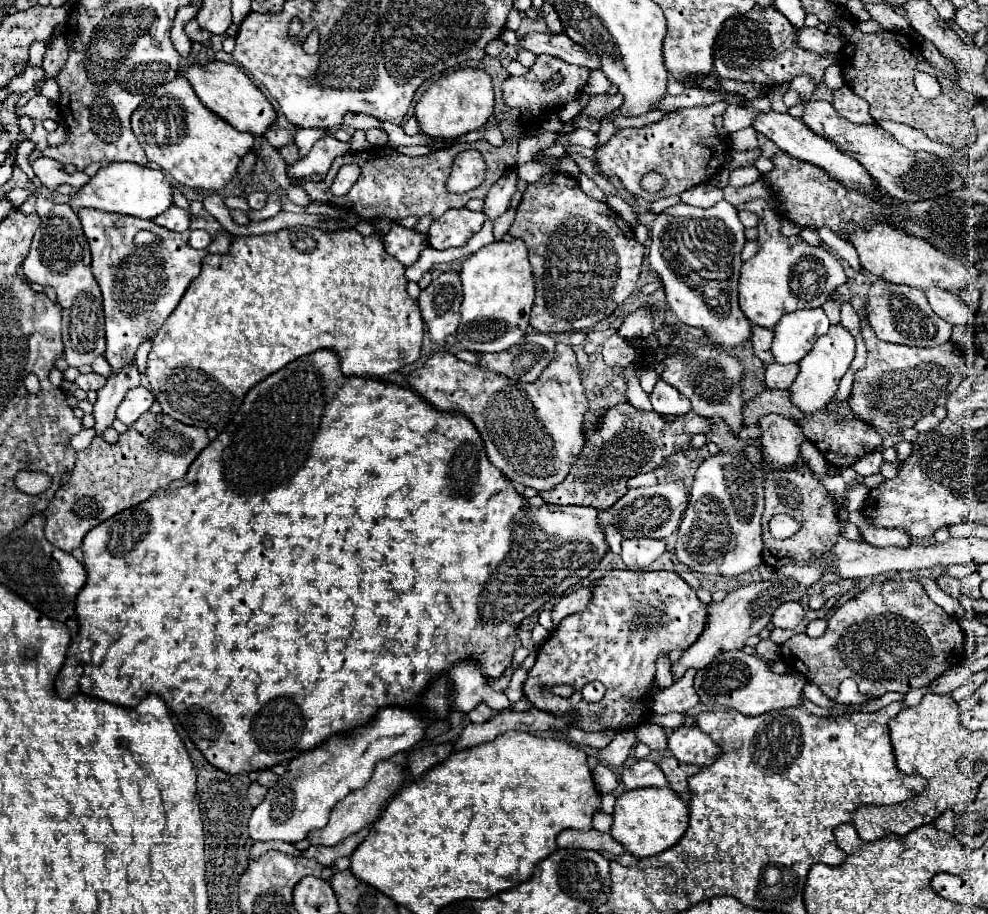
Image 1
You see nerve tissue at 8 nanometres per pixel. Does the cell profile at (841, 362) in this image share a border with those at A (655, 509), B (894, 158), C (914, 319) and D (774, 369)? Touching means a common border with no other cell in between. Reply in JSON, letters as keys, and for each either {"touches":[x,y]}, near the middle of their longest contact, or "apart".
{"A":"apart","B":"apart","C":"apart","D":{"touches":[796,376]}}

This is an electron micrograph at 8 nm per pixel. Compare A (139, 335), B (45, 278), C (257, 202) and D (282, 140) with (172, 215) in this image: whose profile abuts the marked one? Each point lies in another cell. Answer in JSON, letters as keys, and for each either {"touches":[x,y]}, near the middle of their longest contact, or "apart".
{"A":{"touches":[171,229]},"B":"apart","C":"apart","D":"apart"}

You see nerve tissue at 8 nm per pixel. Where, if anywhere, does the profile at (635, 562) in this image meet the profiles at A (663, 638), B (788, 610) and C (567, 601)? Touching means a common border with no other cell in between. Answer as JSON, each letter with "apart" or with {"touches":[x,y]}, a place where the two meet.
{"A":{"touches":[633,570]},"B":"apart","C":"apart"}

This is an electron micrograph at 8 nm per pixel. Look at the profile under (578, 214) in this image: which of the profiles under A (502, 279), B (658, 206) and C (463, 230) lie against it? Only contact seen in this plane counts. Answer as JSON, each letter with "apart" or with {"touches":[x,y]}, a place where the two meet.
{"A":{"touches":[532,275]},"B":"apart","C":"apart"}

